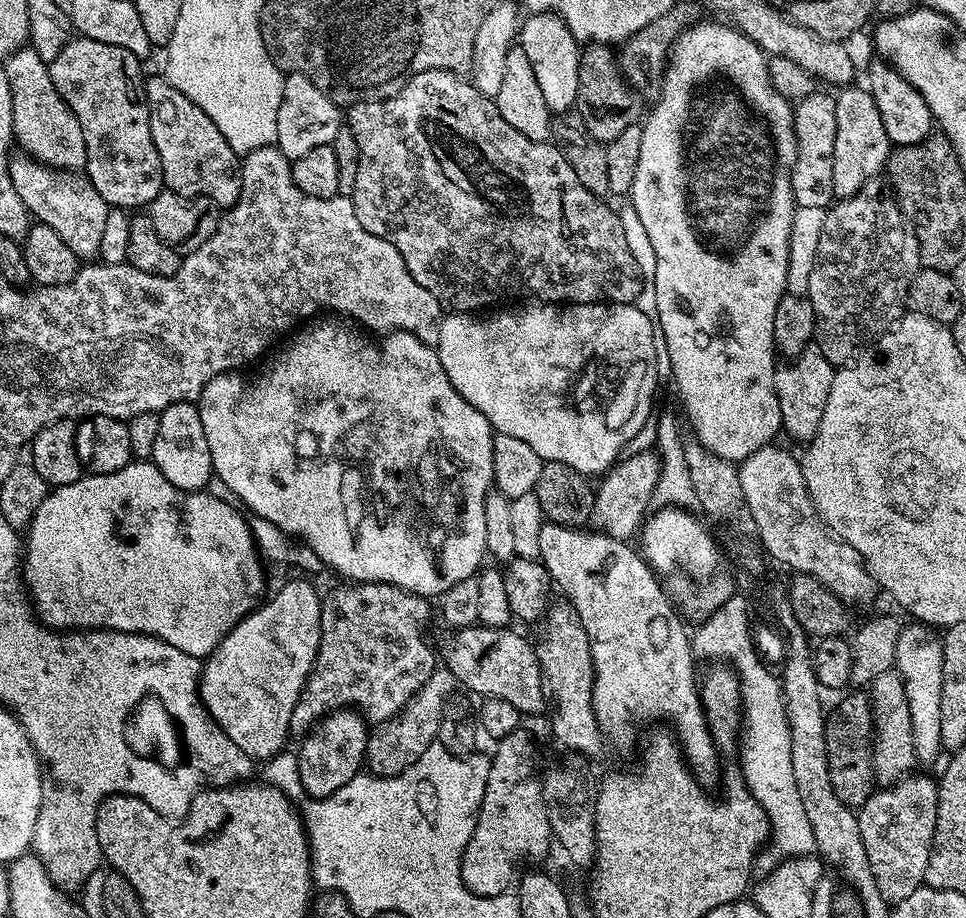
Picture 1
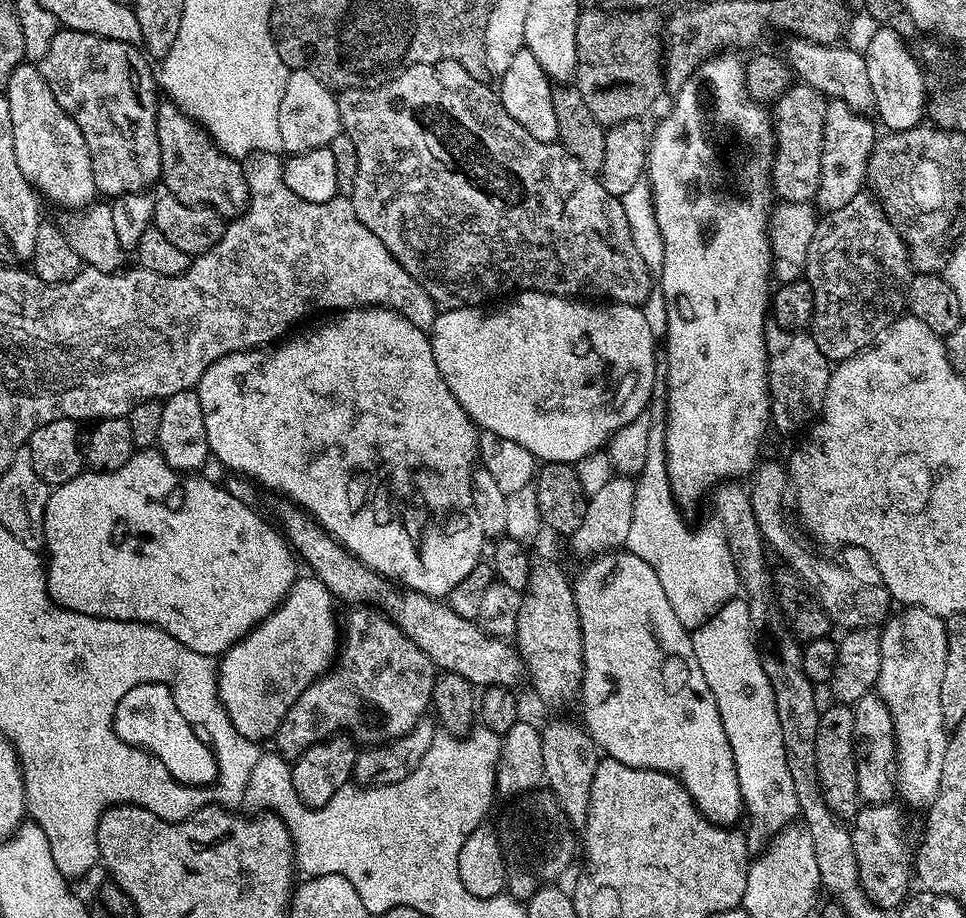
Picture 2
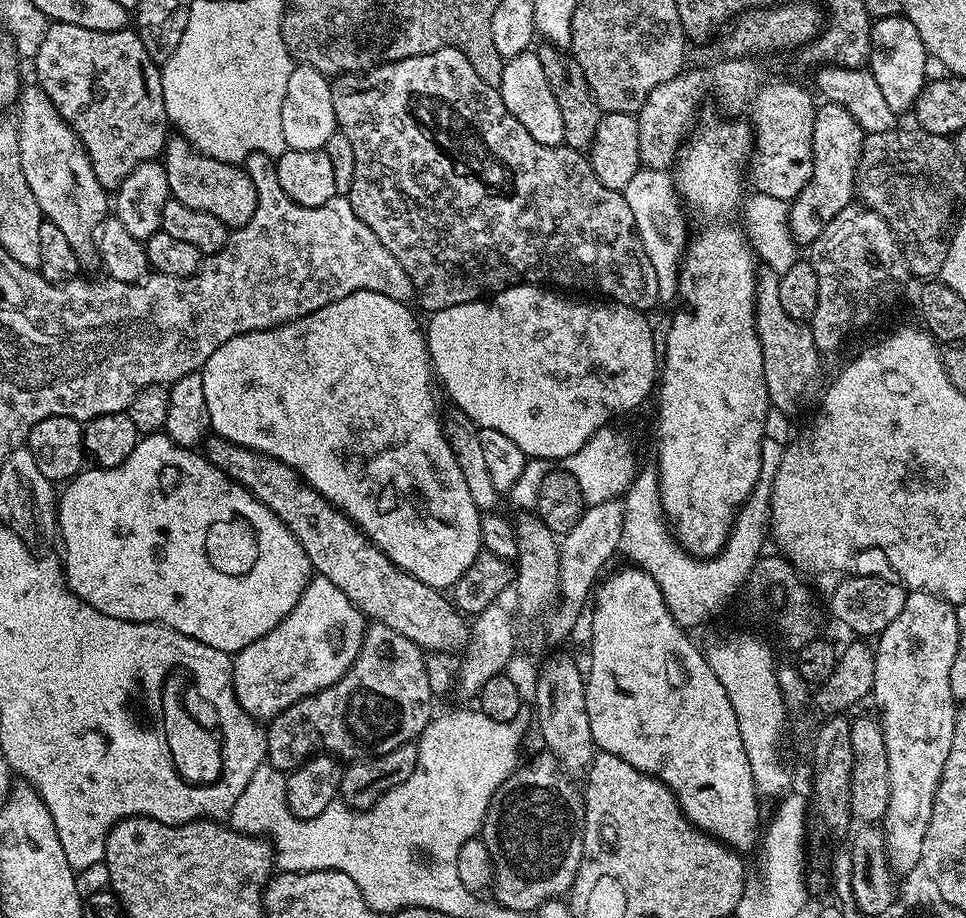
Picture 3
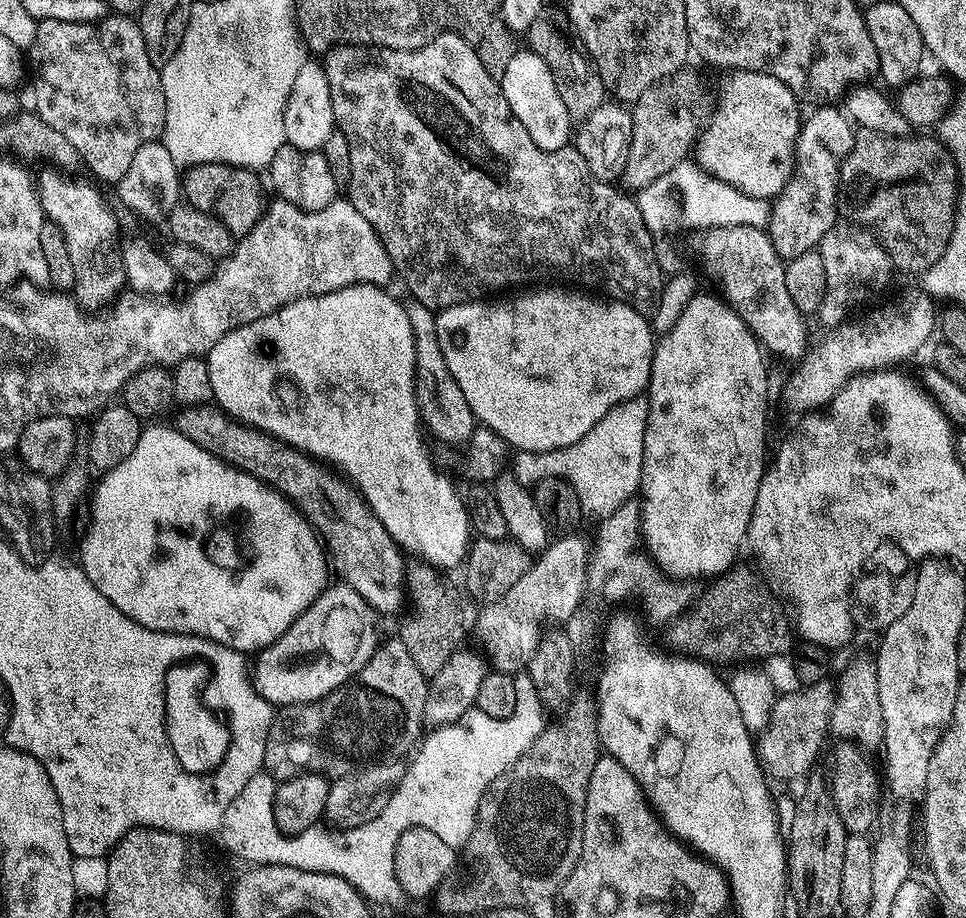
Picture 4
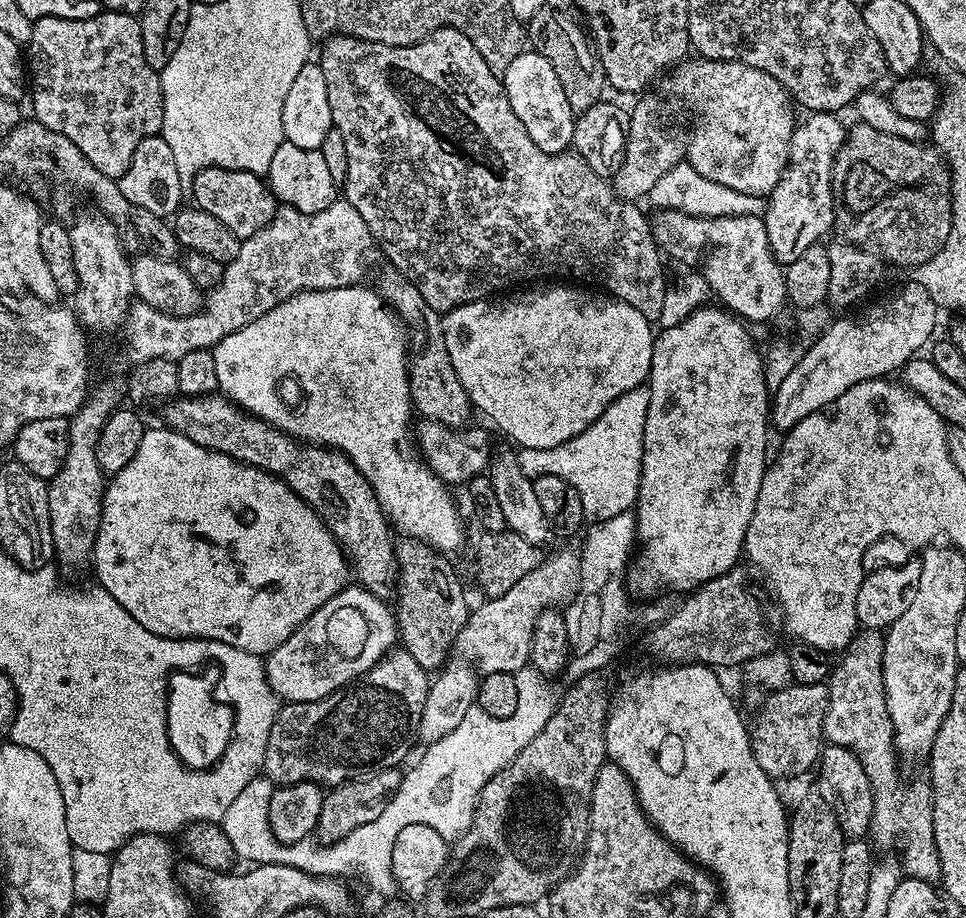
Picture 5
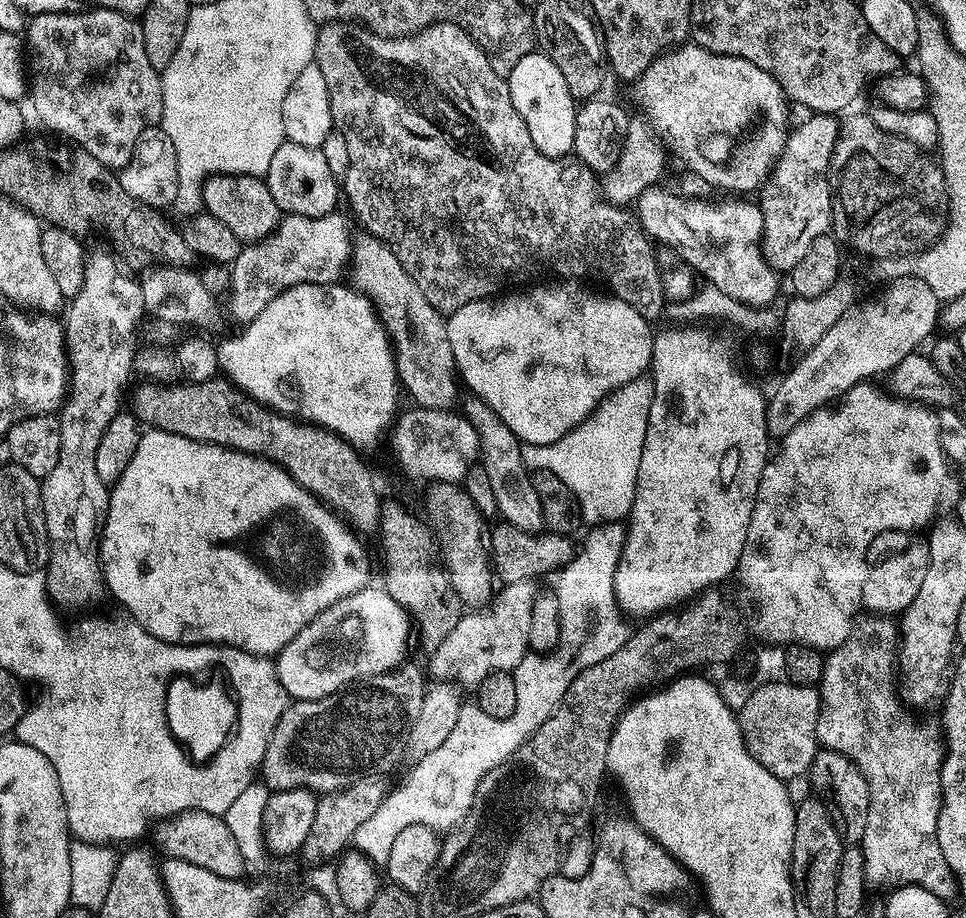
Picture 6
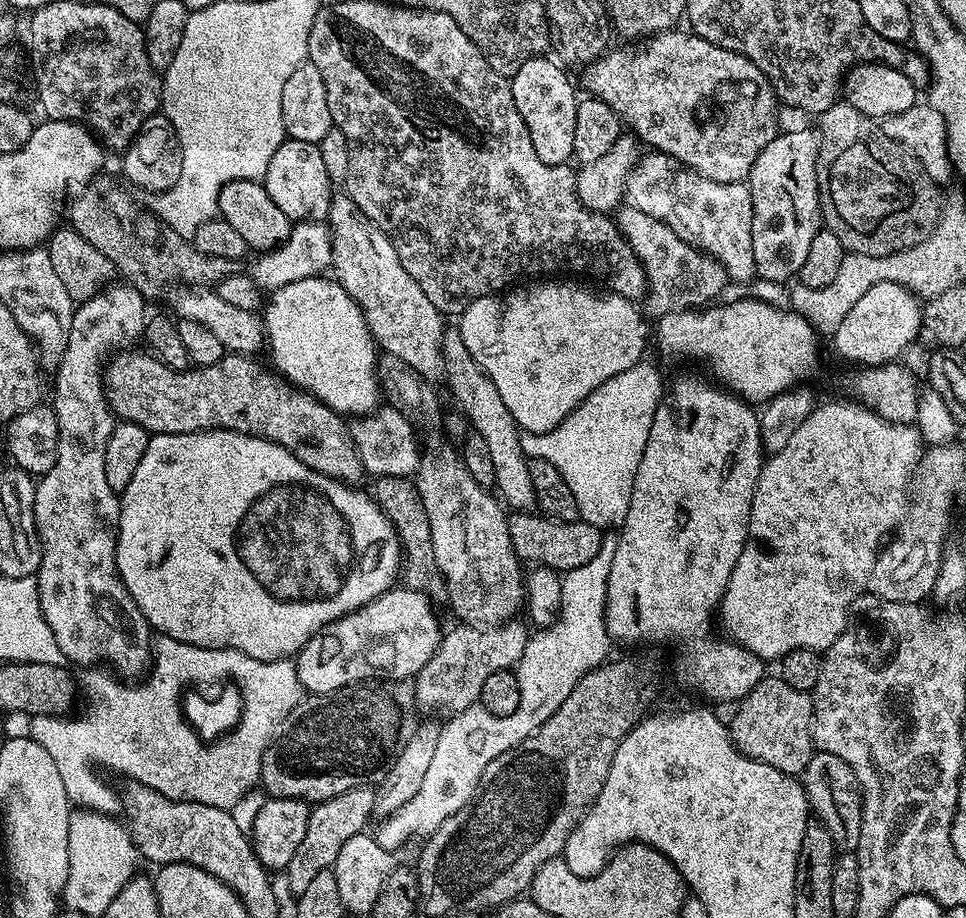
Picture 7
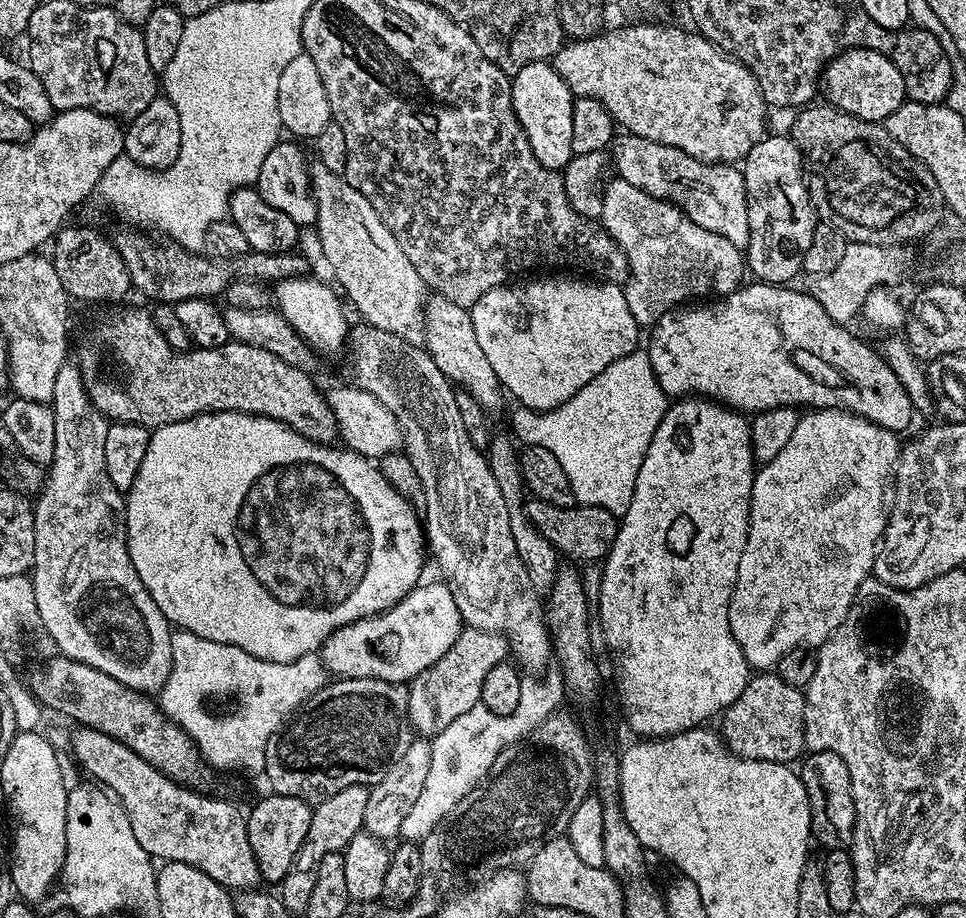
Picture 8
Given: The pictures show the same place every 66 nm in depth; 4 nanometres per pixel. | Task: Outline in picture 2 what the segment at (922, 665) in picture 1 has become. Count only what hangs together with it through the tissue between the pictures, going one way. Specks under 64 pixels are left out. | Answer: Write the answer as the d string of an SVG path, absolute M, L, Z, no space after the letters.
M905 607L900 611L904 612L897 616L895 613L880 632L882 670L876 688L894 718L899 799L909 809L927 810L932 807L940 789L942 758L946 758L950 739L950 728L944 723L942 710L942 673L946 671L948 625L945 617L936 616L930 610Z

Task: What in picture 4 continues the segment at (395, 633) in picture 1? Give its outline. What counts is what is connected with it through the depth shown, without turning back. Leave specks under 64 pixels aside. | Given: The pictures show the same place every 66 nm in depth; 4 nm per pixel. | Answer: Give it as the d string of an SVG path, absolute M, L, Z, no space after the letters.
M392 638L385 644L384 641L377 643L374 654L359 676L314 702L289 704L273 715L270 734L266 738L263 771L268 772L277 782L301 776L303 772L319 772L335 778L345 776L355 768L363 768L365 764L403 757L403 752L411 753L417 747L425 731L427 693L428 680L414 664L406 646L398 638Z

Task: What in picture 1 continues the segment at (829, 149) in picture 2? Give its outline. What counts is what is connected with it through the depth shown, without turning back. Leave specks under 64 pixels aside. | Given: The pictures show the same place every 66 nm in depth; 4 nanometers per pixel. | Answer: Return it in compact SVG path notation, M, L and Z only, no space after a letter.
M844 86L835 93L834 118L836 137L832 150L832 195L836 198L852 196L867 180L875 180L885 171L888 153L894 145L888 139L882 114L874 106L874 98L867 87Z

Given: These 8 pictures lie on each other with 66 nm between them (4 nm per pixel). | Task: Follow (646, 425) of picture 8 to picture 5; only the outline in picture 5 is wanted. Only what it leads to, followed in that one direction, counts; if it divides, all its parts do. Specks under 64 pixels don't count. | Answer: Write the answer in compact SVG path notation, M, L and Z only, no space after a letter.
M641 386L622 394L617 400L610 402L610 406L606 406L606 410L602 410L600 417L590 426L586 426L582 434L570 438L570 442L562 442L562 446L553 448L520 448L518 455L522 474L533 478L542 474L554 474L571 484L578 482L582 506L593 521L613 518L616 514L629 511L635 505L636 495L640 489L646 410L650 410L650 394L647 387Z

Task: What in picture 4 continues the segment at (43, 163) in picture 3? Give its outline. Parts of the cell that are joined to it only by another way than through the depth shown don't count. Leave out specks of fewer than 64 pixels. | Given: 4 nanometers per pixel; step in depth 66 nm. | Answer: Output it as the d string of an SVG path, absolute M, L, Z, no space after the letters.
M44 168L40 172L40 180L38 176L38 191L44 215L54 221L58 230L62 230L66 254L70 254L70 266L74 266L75 299L85 310L100 310L121 295L126 281L118 253L116 216L99 192L101 189L95 183L92 184L75 180L56 168Z

